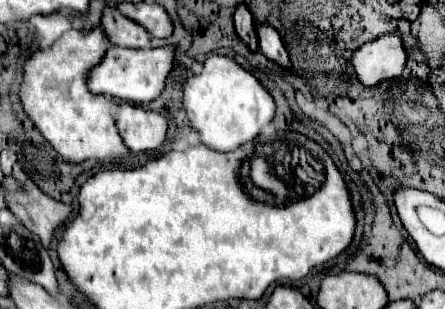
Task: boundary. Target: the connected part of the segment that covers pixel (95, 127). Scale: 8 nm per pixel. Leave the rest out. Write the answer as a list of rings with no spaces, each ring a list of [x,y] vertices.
[[[101,26],[75,32],[67,30],[47,50],[35,52],[25,62],[25,78],[21,86],[21,100],[27,116],[41,130],[41,134],[53,144],[53,148],[67,162],[83,162],[89,158],[127,156],[129,148],[117,132],[113,120],[113,106],[105,94],[89,92],[89,72],[103,60],[107,48],[113,46],[105,40]]]

